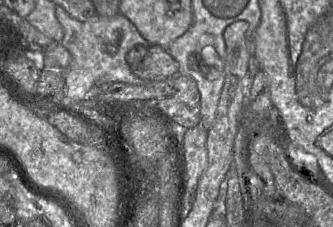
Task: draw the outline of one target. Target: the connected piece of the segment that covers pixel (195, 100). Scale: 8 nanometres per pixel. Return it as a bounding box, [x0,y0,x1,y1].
[152,74,200,129]

